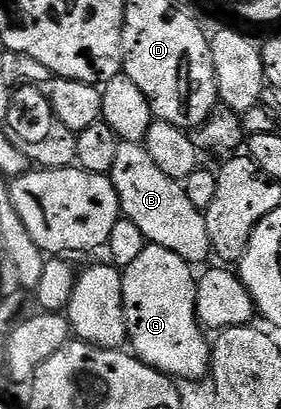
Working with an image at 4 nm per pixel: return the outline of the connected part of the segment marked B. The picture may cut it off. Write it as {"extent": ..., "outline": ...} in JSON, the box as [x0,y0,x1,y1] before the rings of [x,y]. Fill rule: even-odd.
{"extent":[109,141,212,263],"outline":[[[120,141],[117,159],[109,174],[119,196],[119,207],[124,218],[137,225],[147,243],[160,245],[173,255],[181,255],[188,263],[203,261],[212,256],[209,227],[204,210],[193,207],[189,195],[180,182],[174,181],[149,155],[146,144]]]}

